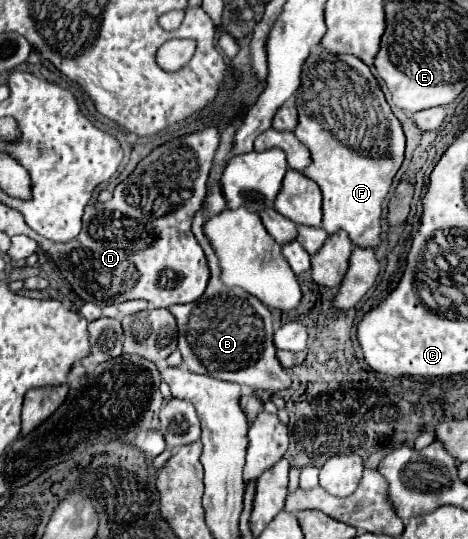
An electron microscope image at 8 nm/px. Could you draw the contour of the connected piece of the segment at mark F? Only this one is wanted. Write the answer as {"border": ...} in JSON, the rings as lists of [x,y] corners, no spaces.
{"border":[[[312,54],[302,66],[302,84],[296,90],[296,108],[298,126],[294,134],[312,154],[312,162],[308,168],[304,168],[302,174],[312,178],[320,186],[324,196],[322,228],[328,234],[336,230],[346,230],[350,240],[360,248],[378,246],[382,200],[386,198],[392,178],[396,176],[404,160],[404,132],[400,122],[392,114],[374,74],[364,62],[350,54]]]}

